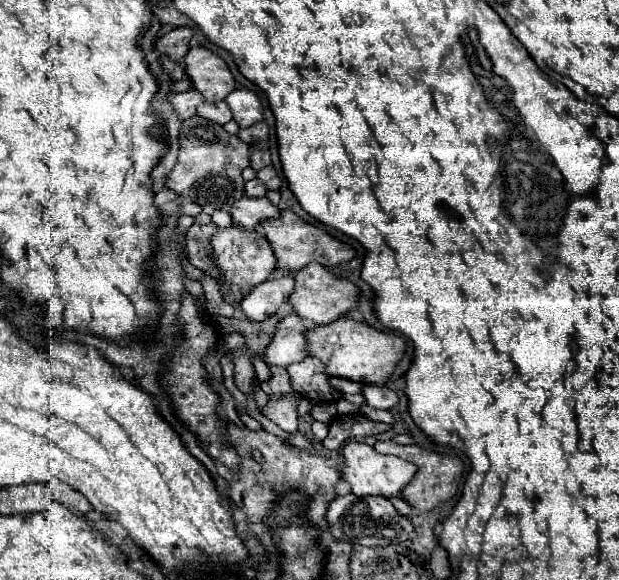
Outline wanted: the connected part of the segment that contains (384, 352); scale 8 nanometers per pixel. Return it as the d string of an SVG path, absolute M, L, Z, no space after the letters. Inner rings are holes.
M341 317L341 321L337 319L329 325L311 329L307 333L307 341L309 357L321 359L329 377L345 377L367 385L385 385L407 347L401 335L379 331L375 327L369 327L367 323L359 323L349 317Z

